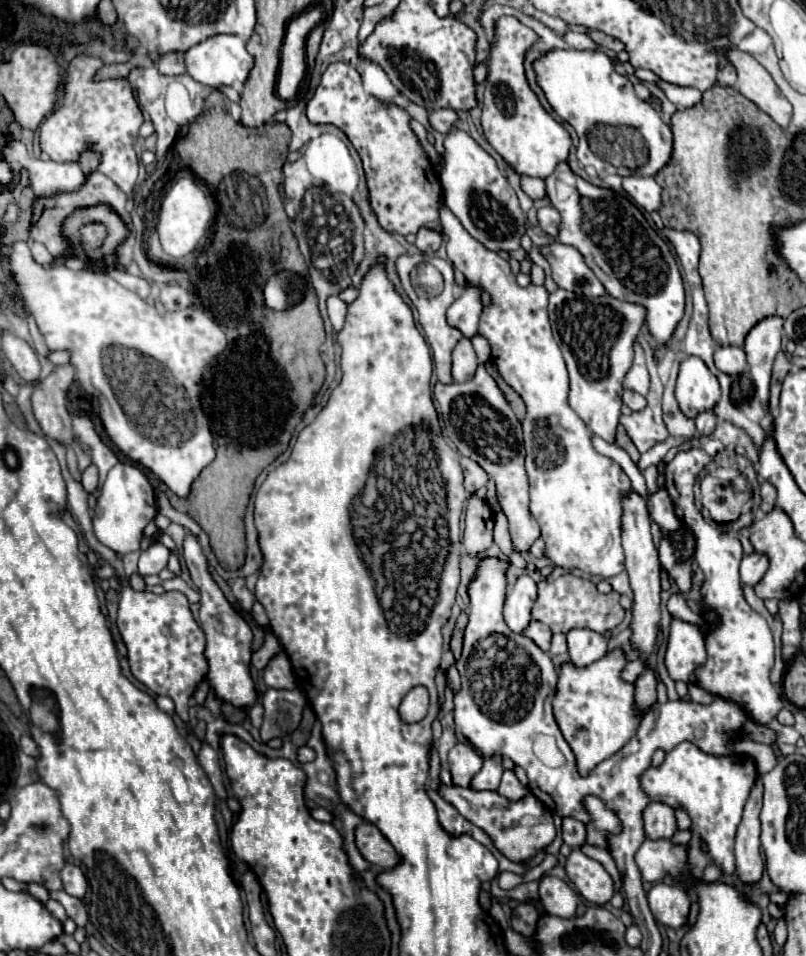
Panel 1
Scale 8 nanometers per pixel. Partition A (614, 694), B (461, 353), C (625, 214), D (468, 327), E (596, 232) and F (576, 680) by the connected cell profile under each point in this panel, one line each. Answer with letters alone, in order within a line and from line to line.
A F
B
C E
D

